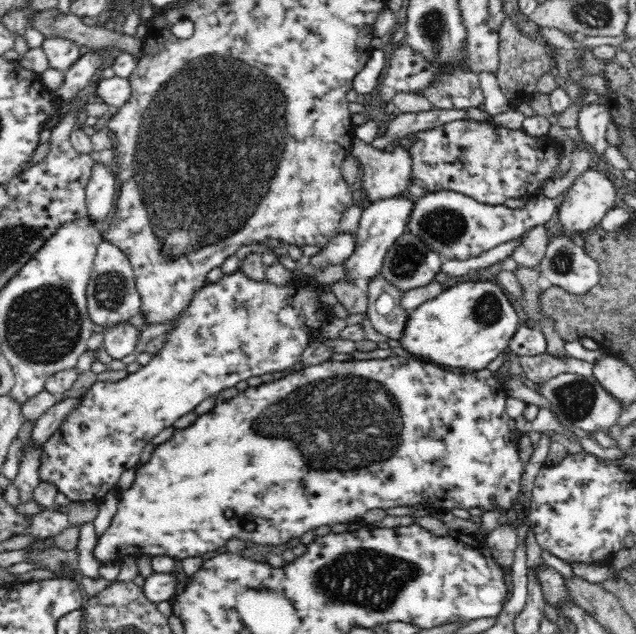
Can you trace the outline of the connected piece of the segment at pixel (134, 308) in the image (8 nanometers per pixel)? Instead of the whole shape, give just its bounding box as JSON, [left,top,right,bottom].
[86,240,141,328]

